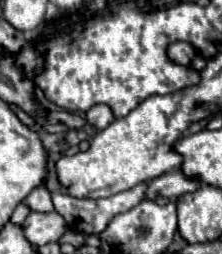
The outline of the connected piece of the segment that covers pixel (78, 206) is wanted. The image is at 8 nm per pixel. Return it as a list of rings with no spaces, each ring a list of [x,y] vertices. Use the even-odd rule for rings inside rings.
[[[137,184],[135,188],[129,188],[127,192],[119,192],[109,198],[73,198],[63,192],[53,194],[55,212],[59,212],[71,230],[83,232],[83,234],[99,234],[107,224],[113,220],[113,216],[131,210],[135,204],[139,204],[145,198],[147,184]]]

